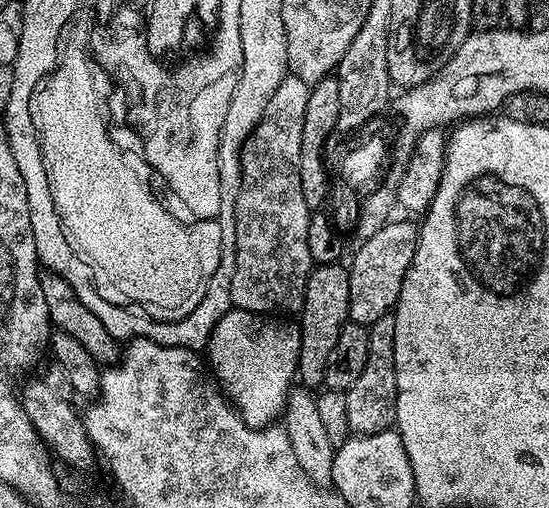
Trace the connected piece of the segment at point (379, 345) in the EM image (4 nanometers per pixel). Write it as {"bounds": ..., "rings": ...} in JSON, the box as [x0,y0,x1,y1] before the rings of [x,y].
{"bounds":[345,313,396,434],"rings":[[[393,313],[380,316],[368,327],[368,358],[356,384],[345,391],[348,404],[348,424],[354,434],[375,434],[391,429],[395,425],[396,396],[396,320]]]}

